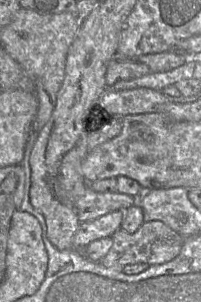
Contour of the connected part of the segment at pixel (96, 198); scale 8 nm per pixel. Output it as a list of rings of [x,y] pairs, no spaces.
[[[88,185],[76,203],[76,212],[81,223],[97,219],[114,211],[125,211],[138,203],[138,197],[116,193],[97,193]]]

